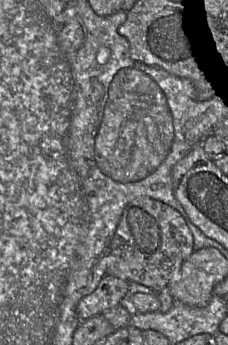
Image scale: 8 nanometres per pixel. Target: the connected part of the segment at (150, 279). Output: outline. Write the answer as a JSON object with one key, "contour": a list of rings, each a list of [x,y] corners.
{"contour":[[[139,197],[122,213],[106,258],[106,275],[143,284],[156,292],[170,284],[193,252],[193,234],[180,212],[159,200]]]}

